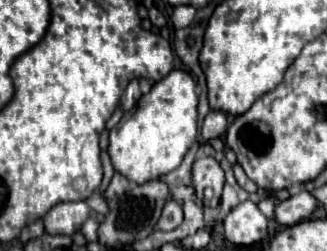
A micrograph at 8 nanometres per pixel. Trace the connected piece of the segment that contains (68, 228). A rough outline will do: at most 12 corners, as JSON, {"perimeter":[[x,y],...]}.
{"perimeter":[[86,201],[58,203],[44,217],[50,235],[74,235],[88,219]]}

